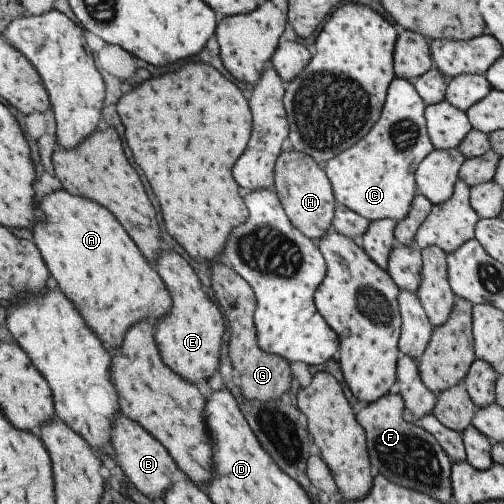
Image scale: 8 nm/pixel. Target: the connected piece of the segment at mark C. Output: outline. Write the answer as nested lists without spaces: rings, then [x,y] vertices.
[[[394,77],[376,124],[354,146],[323,164],[330,179],[334,198],[370,222],[383,218],[400,221],[410,210],[417,195],[415,170],[435,148],[427,133],[427,104],[412,83]]]

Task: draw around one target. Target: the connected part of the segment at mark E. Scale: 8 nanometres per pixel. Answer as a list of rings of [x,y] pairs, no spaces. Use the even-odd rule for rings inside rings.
[[[169,251],[168,254],[160,254],[153,267],[173,300],[171,310],[154,323],[160,356],[182,379],[194,385],[197,382],[208,382],[220,364],[220,348],[226,332],[222,310],[202,289],[200,278],[192,266],[178,253]]]

